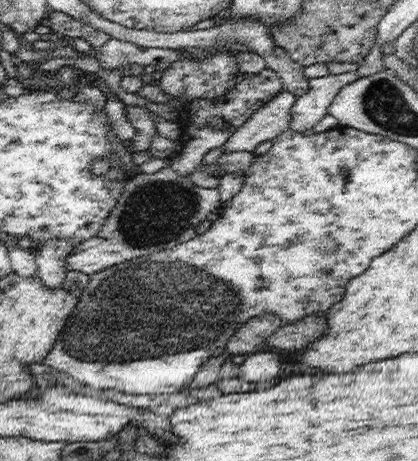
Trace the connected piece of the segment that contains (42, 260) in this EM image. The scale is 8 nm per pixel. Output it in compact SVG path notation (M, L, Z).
M67 239L45 241L39 245L36 254L36 265L38 266L36 275L49 288L61 287L68 272L66 258L68 254L72 254L76 245Z

